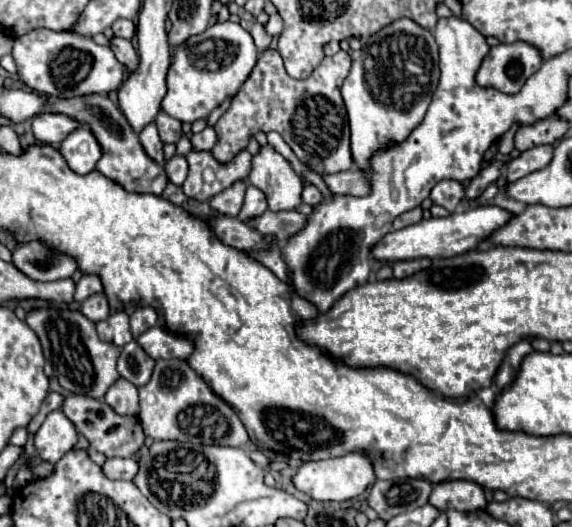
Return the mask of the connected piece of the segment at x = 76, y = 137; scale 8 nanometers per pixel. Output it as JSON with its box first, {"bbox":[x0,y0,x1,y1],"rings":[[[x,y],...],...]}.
{"bbox":[60,127,102,175],"rings":[[[78,127],[66,137],[60,145],[60,153],[70,165],[70,169],[78,175],[94,171],[94,165],[102,157],[102,149],[96,137],[86,127]]]}

